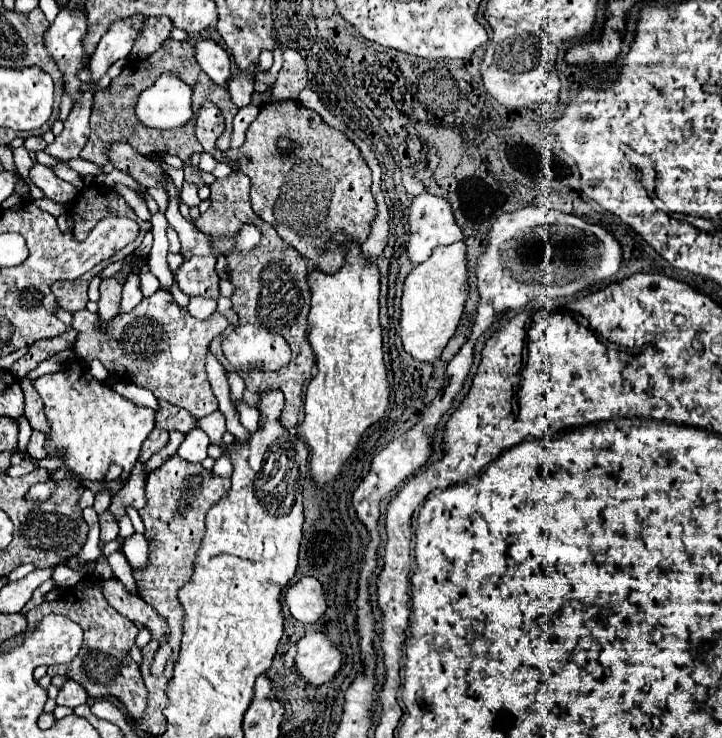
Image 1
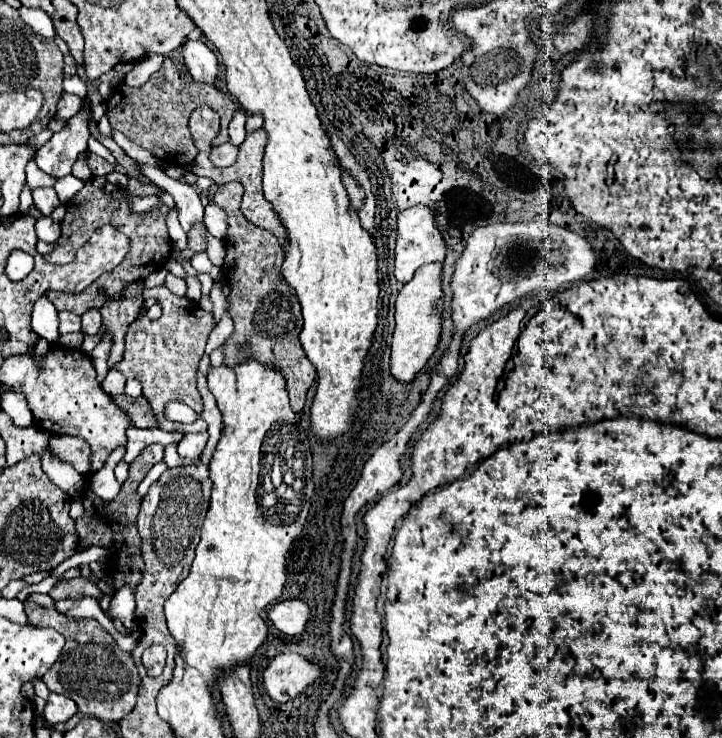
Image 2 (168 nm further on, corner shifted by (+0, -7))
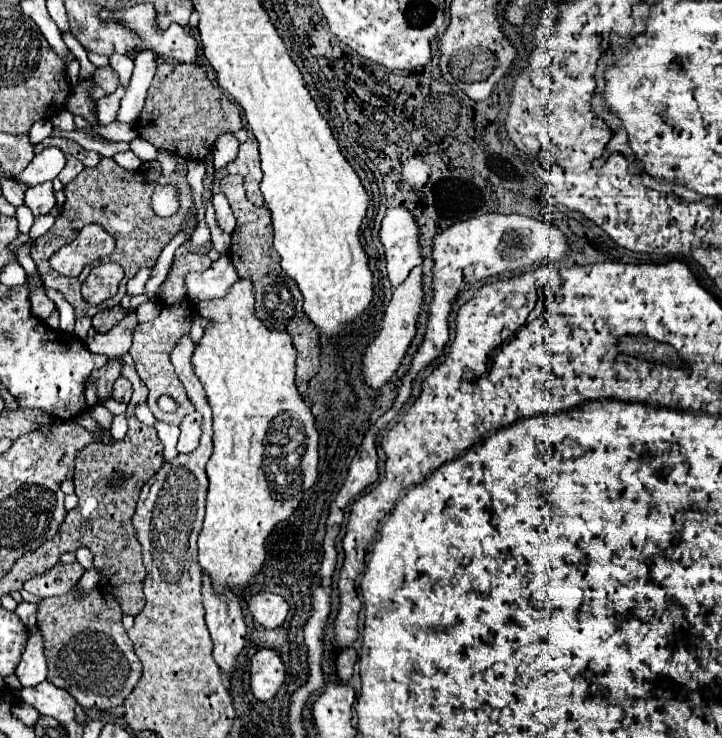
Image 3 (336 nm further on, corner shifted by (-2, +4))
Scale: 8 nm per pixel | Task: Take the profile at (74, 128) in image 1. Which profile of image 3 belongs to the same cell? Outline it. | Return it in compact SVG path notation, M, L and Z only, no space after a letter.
M45 148L39 152L29 166L15 178L15 182L21 182L25 186L37 186L47 180L55 180L61 172L61 166L65 166L65 154L59 148Z

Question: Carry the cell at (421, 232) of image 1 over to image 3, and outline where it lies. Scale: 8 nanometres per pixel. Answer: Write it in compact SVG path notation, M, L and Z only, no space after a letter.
M389 208L381 220L379 240L385 250L387 276L391 286L399 286L407 274L423 262L419 250L419 228L405 208Z

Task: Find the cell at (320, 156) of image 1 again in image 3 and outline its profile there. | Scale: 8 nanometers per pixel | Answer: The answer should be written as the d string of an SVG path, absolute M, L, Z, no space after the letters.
M249 140L239 146L239 156L231 164L227 164L227 172L241 174L245 178L247 198L255 206L263 206L263 194L259 190L261 168L259 168L259 158L257 158L257 140Z

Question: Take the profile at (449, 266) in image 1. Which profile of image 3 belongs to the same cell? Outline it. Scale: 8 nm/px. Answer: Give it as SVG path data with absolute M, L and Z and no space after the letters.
M421 266L413 268L407 276L407 280L403 284L399 284L393 290L391 302L387 304L385 312L383 312L383 320L379 326L377 336L369 342L369 346L363 352L363 360L361 360L361 374L363 374L363 382L369 388L381 388L381 384L385 384L395 370L399 368L399 362L403 360L411 340L415 338L415 324L417 324L417 316L423 304L423 290L421 290Z

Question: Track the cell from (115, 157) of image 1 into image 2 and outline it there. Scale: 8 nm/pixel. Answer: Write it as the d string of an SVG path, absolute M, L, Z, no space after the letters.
M87 153L87 157L89 157L89 167L91 167L93 175L107 175L107 173L115 171L115 165L105 161L103 157L99 157L95 153Z

